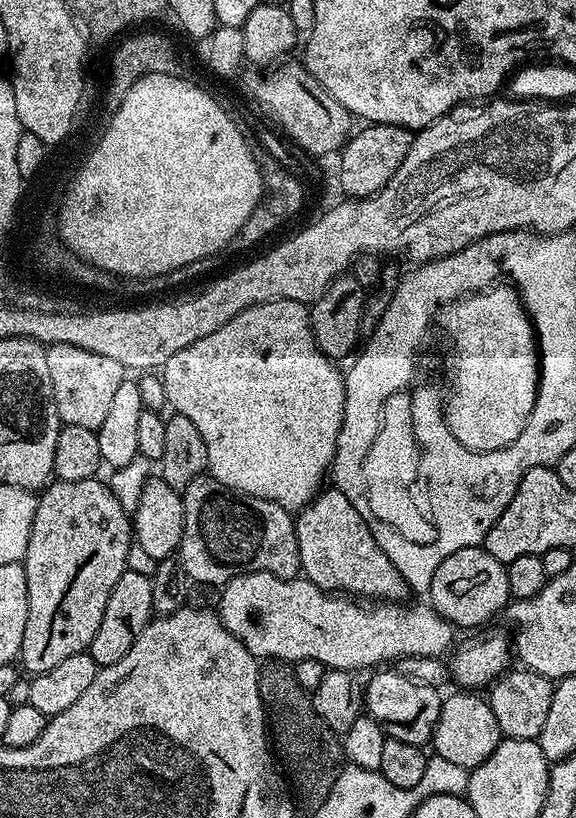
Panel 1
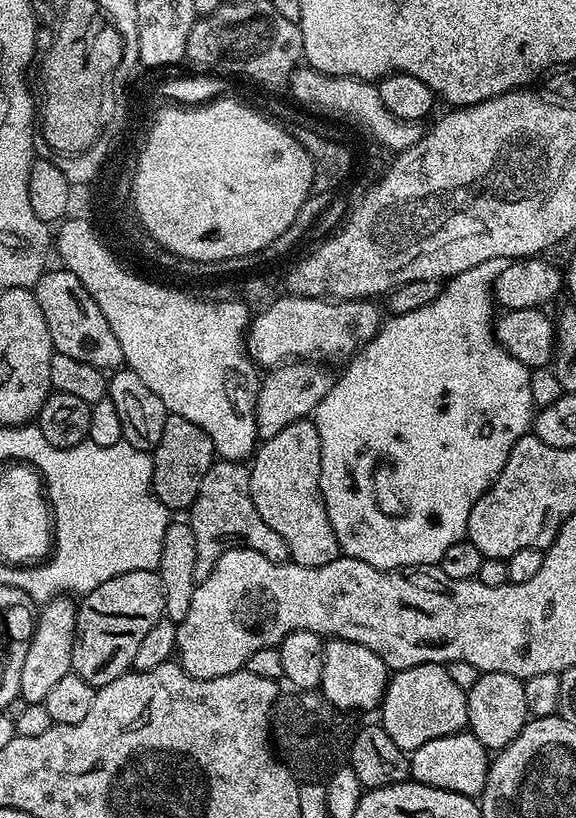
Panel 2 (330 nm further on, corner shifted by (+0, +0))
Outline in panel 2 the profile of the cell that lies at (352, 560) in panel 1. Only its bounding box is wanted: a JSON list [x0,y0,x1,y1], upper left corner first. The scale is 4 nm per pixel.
[250,418,342,566]

